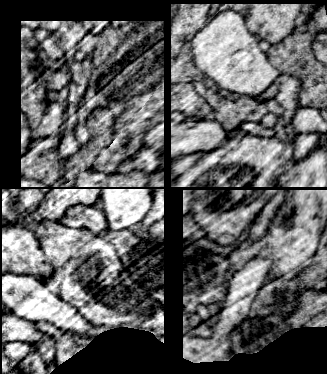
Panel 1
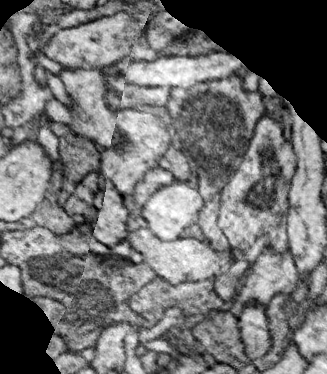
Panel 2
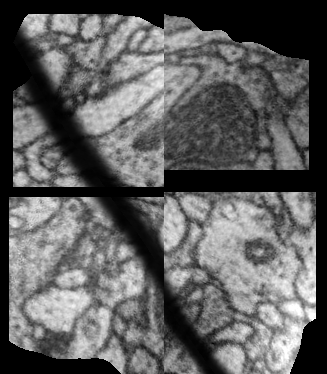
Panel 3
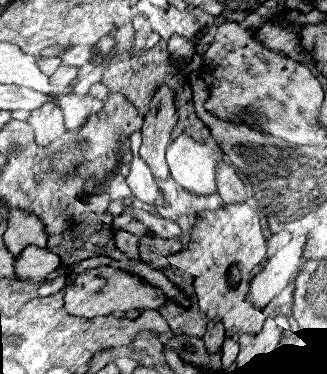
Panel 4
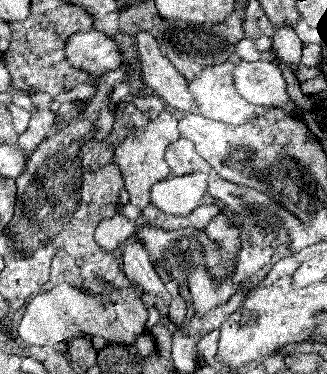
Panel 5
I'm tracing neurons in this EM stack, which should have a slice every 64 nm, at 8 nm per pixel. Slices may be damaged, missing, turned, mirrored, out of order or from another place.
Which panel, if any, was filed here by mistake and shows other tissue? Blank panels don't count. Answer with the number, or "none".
none

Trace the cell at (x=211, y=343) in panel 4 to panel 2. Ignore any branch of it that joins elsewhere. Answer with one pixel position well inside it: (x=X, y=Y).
(x=53, y=108)

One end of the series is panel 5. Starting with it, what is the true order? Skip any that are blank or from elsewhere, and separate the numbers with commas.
5, 1, 2, 3, 4

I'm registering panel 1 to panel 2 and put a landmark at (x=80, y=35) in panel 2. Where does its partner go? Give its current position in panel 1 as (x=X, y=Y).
(x=321, y=197)

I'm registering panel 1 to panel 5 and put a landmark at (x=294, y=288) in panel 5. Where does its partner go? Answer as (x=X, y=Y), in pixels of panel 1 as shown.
(x=262, y=270)

